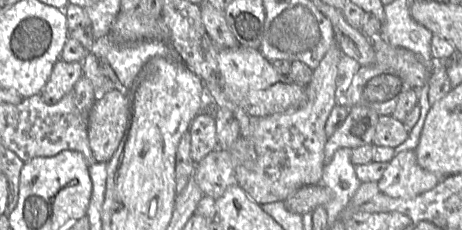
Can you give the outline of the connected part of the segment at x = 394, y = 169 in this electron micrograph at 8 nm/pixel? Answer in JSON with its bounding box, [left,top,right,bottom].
[378,150,441,198]

